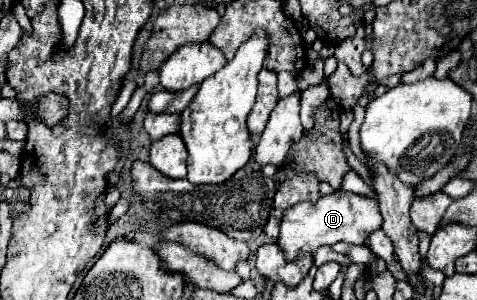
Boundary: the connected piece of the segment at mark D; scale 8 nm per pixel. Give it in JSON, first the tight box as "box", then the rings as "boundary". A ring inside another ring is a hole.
{"box":[279,190,383,260],"boundary":[[[337,190],[329,196],[321,196],[315,204],[301,202],[289,208],[281,222],[281,236],[279,246],[287,260],[293,260],[299,254],[309,254],[311,250],[317,250],[319,246],[327,244],[333,246],[337,242],[349,242],[349,244],[367,244],[367,238],[371,232],[379,230],[383,226],[383,216],[379,212],[379,202],[375,198],[367,198],[355,192]]]}

